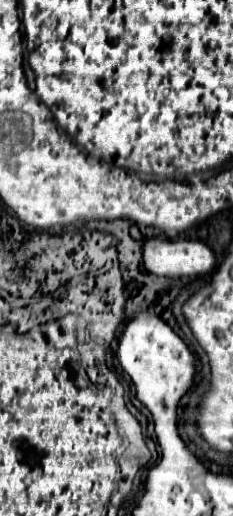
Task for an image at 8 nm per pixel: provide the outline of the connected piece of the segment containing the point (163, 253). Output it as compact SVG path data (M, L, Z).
M148 238L142 248L146 270L158 276L200 276L214 270L214 252L198 240Z

